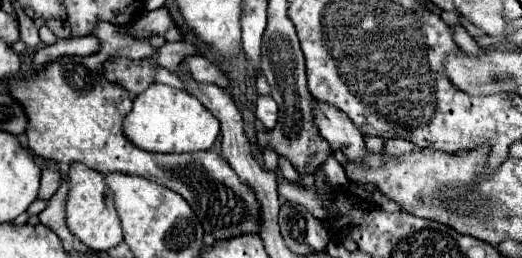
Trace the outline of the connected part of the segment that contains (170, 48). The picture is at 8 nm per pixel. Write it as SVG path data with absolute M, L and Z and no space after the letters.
M165 42L157 54L151 56L153 62L157 62L159 66L165 66L169 70L179 70L179 62L189 56L189 54L195 54L195 46L189 44L189 42Z

